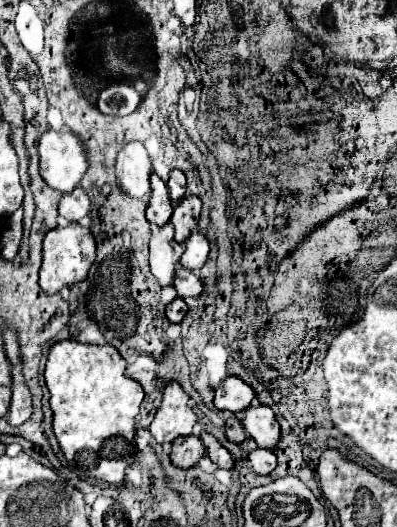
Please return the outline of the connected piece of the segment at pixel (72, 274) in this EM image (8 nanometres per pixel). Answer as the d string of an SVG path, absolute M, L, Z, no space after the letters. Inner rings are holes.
M70 224L66 228L54 228L44 238L42 268L40 268L40 288L48 294L56 294L66 286L86 280L90 266L96 260L96 240L88 228L80 224Z

